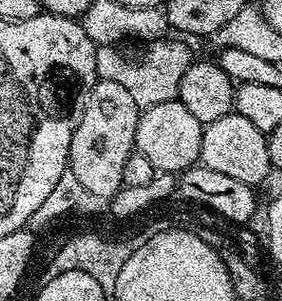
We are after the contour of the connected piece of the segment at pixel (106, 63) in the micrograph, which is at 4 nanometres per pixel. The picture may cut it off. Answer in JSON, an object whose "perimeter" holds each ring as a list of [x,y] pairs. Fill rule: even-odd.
{"perimeter":[[[165,39],[153,41],[148,49],[137,61],[131,61],[122,48],[116,45],[101,45],[96,51],[96,76],[101,81],[122,83],[126,92],[132,96],[134,103],[141,111],[154,107],[158,103],[175,101],[180,95],[182,75],[186,75],[186,67],[190,67],[194,60],[192,49],[187,45],[187,40]]]}

